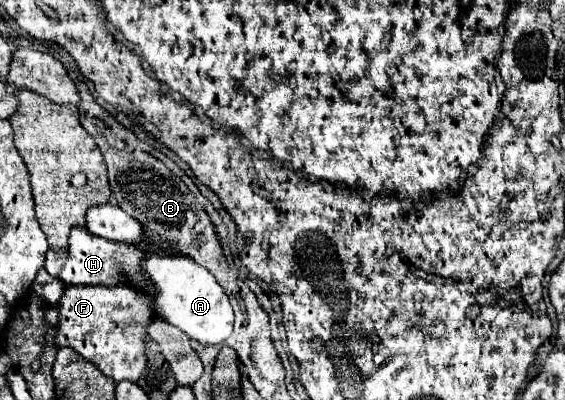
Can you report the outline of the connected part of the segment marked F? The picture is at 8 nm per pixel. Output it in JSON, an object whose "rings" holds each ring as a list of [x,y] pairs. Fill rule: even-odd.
{"rings":[[[71,285],[59,301],[59,331],[55,335],[57,347],[71,347],[87,361],[99,365],[99,369],[115,383],[127,379],[137,381],[147,365],[145,337],[151,317],[155,315],[153,301],[149,297],[127,287],[99,287],[99,285]]]}

